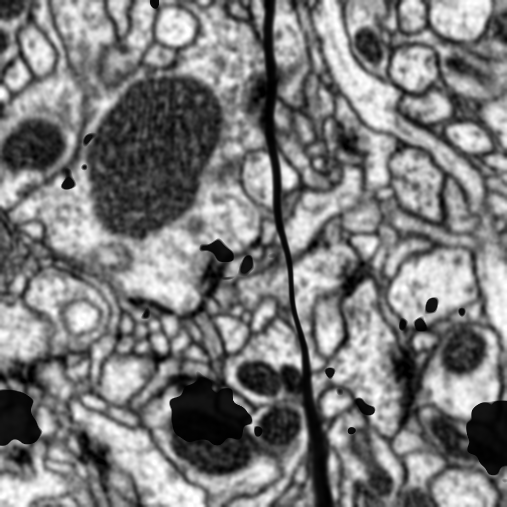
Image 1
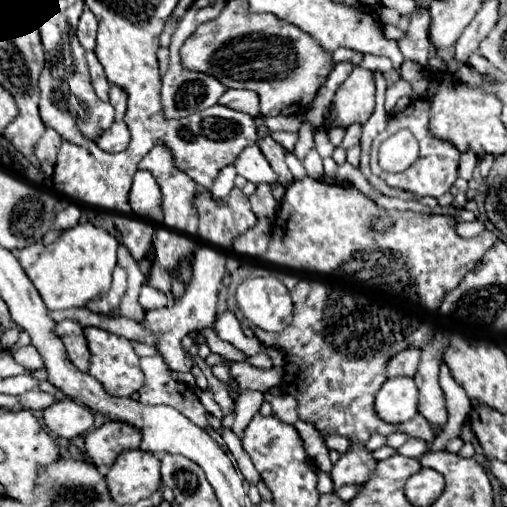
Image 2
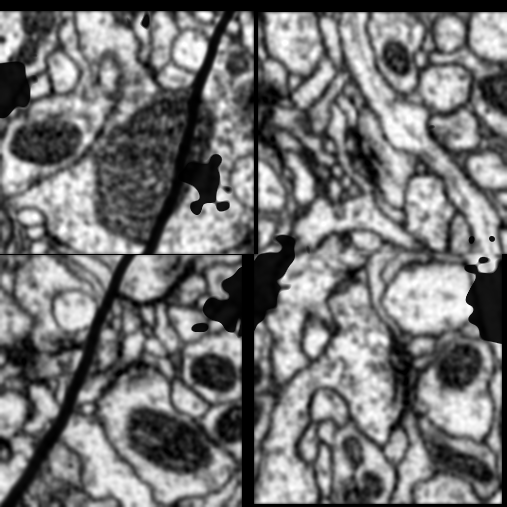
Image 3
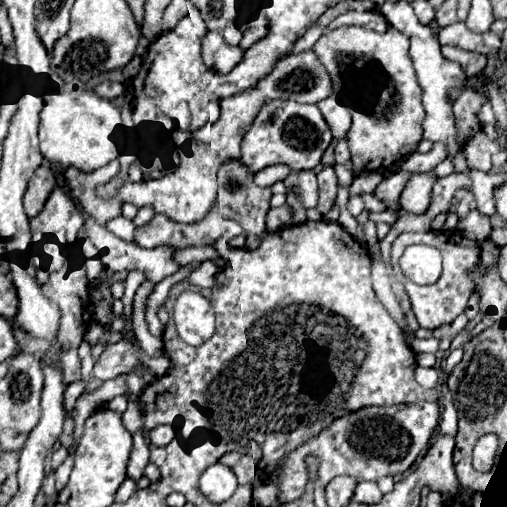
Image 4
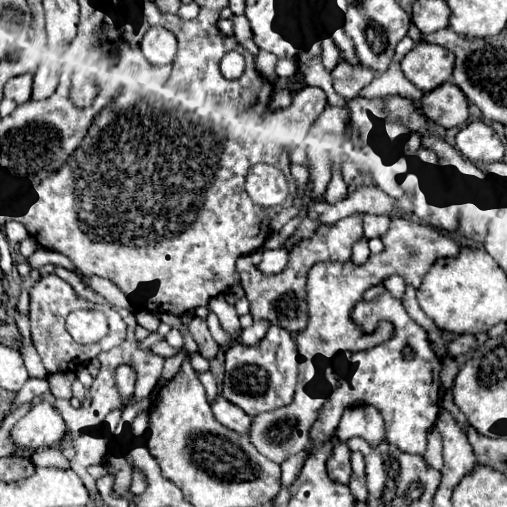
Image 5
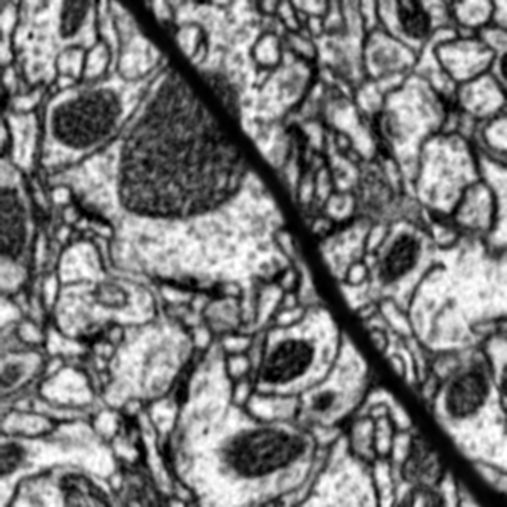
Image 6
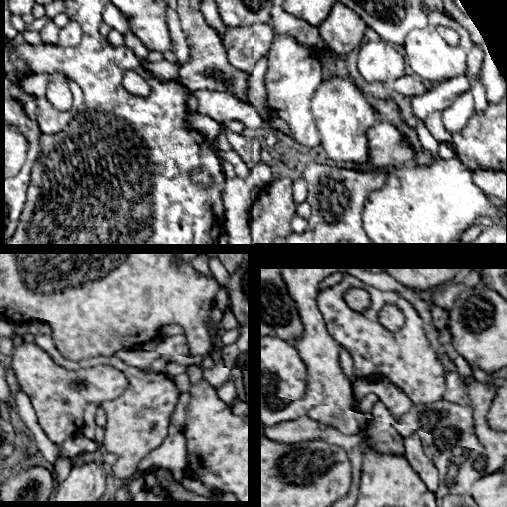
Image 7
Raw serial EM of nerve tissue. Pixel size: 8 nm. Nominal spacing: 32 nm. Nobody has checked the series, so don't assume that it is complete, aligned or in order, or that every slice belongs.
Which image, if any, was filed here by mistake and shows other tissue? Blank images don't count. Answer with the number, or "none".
none

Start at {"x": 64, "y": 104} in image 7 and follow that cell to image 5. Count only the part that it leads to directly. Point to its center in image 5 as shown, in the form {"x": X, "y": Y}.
{"x": 159, "y": 46}

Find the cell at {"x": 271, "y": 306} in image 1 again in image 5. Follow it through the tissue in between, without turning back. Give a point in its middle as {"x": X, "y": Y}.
{"x": 252, "y": 336}

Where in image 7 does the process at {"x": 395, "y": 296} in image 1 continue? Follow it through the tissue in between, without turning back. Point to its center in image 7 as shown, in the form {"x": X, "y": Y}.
{"x": 421, "y": 211}

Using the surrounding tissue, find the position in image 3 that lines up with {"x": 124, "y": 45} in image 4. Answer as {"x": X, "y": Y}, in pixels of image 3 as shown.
{"x": 428, "y": 394}

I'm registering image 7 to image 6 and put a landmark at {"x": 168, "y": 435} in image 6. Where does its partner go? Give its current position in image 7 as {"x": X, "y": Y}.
{"x": 181, "y": 463}

